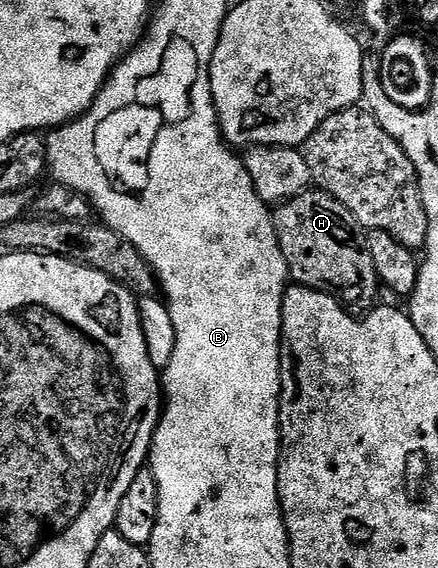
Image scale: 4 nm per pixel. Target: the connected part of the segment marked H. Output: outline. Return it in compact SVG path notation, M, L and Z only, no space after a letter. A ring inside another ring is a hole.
M310 189L280 204L272 212L272 217L294 284L336 293L342 304L358 307L361 313L373 310L373 298L379 292L375 261L371 261L366 236L359 230L356 217L338 199L326 191Z

